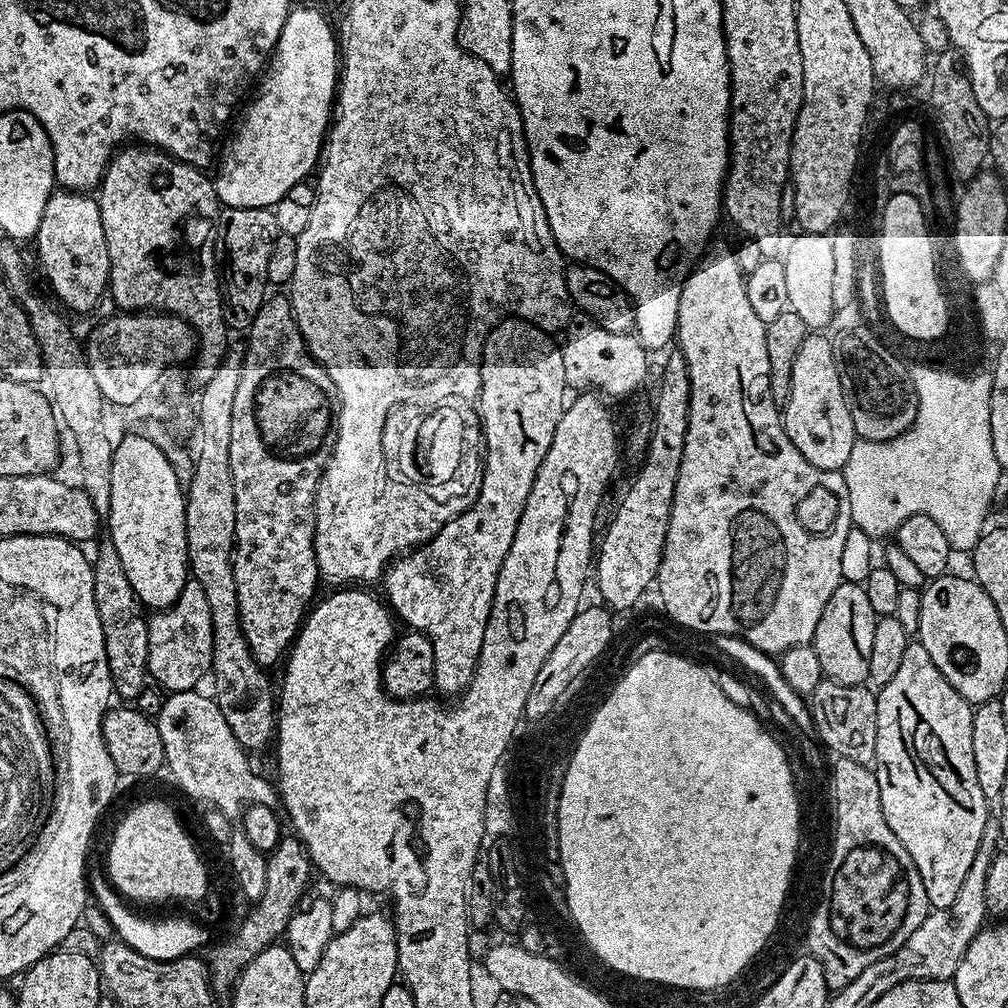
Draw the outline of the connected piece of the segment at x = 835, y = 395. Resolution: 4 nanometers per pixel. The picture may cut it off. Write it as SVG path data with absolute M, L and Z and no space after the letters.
M810 334L806 338L806 342L802 342L802 350L798 350L798 358L794 360L794 374L790 378L790 398L787 404L783 405L782 419L790 442L794 442L794 446L798 446L802 458L806 458L806 462L810 462L822 470L839 472L850 458L850 450L854 450L858 437L854 430L854 422L850 418L850 410L846 406L840 371L834 362L832 346L833 341L827 340L824 334Z

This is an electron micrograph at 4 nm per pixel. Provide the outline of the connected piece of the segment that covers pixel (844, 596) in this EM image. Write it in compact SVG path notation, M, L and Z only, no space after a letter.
M841 582L838 590L830 594L830 602L826 602L822 618L818 618L818 630L811 645L816 649L818 662L822 662L827 679L839 684L864 684L868 680L870 649L878 617L874 606L870 606L870 598L866 598L863 583L848 583Z

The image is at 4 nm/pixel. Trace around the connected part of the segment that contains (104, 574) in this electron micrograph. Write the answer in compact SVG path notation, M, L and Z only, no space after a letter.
M104 538L93 557L94 600L102 621L103 640L106 642L107 664L110 666L115 695L134 702L148 684L149 628L146 610L134 594L126 577L125 567L118 558L118 550L110 538Z

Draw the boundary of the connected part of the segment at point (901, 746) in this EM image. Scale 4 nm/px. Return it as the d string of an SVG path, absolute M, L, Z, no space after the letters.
M909 642L894 678L876 692L876 709L878 742L874 771L886 826L894 830L906 854L914 858L914 866L918 866L918 874L922 874L922 886L926 886L929 905L949 908L966 874L970 874L970 866L974 866L974 854L978 854L982 830L986 830L990 818L990 802L978 787L978 770L974 770L974 745L970 739L973 705L946 682L942 670L934 666L934 658L930 658L926 646Z

